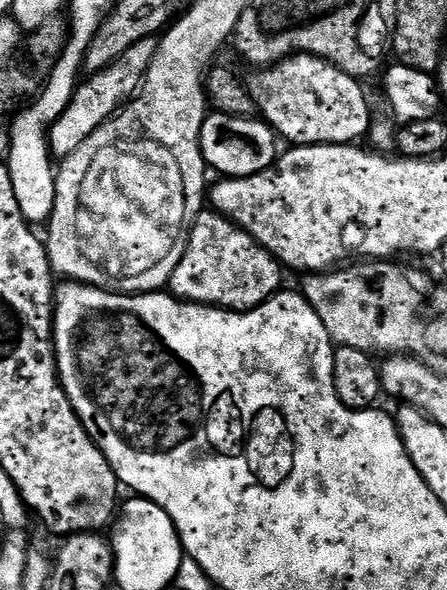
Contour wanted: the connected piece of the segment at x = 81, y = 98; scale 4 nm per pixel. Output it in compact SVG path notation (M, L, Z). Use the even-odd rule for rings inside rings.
M154 39L142 40L129 46L129 50L121 54L121 58L114 60L105 70L90 73L76 87L71 105L49 129L52 157L62 158L73 154L73 150L77 150L77 146L81 146L81 142L85 142L89 134L93 134L103 123L116 115L142 89L149 66L153 62L155 46Z

